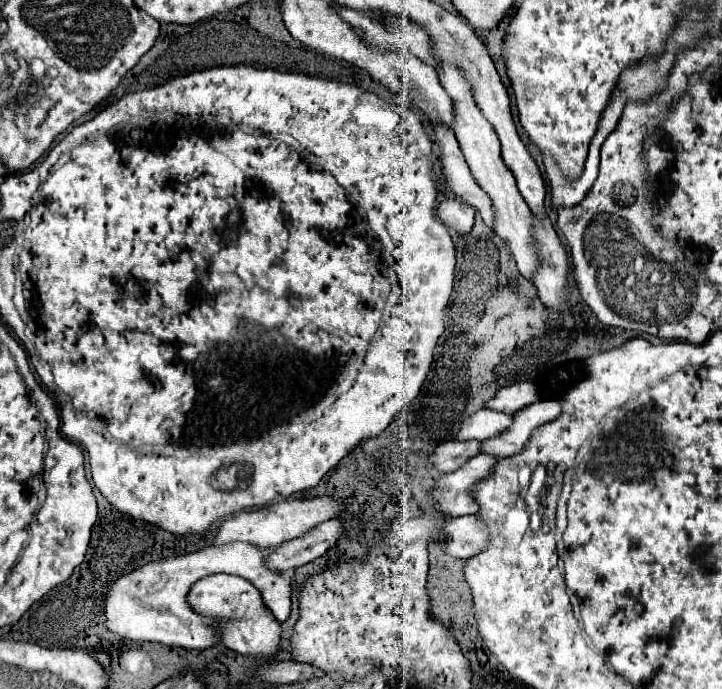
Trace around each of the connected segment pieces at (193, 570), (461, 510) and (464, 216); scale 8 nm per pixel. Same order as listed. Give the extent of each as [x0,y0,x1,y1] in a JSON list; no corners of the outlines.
[[105,543,293,649],[435,455,497,517],[437,199,475,233]]

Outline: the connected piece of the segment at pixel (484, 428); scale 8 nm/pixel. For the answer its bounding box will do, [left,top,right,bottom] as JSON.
[455,407,513,441]

